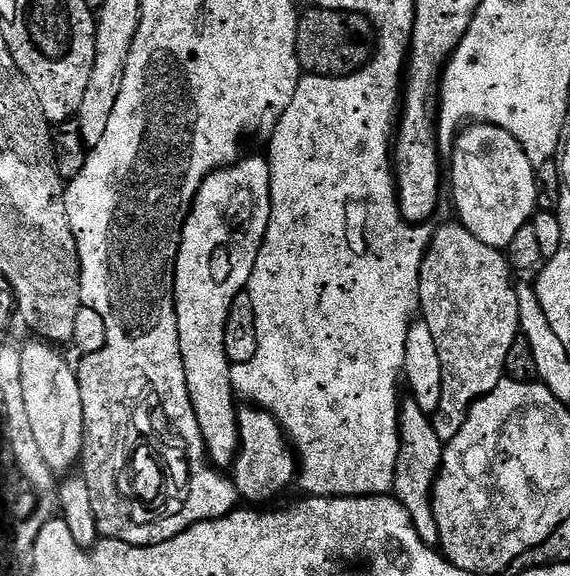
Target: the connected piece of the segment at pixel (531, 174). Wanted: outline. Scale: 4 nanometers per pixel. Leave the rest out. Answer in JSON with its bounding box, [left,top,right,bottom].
[448,123,538,250]

